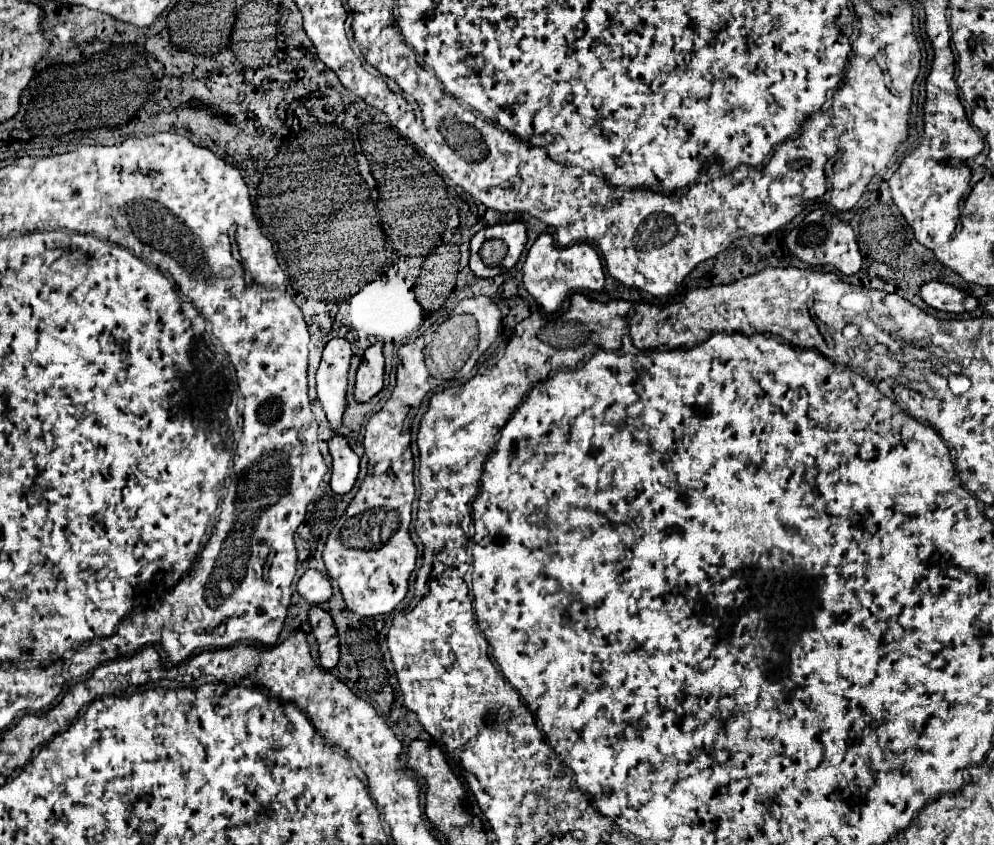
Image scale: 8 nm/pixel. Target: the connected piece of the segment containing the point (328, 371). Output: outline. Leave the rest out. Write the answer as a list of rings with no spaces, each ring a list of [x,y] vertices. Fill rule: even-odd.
[[[332,338],[322,352],[322,362],[316,372],[318,400],[330,420],[332,428],[340,426],[344,406],[346,406],[346,388],[348,388],[348,366],[352,350],[344,338]]]

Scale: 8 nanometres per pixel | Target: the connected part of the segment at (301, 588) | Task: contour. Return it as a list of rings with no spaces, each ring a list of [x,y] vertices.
[[[308,570],[298,580],[296,590],[302,598],[306,598],[312,604],[324,604],[332,596],[332,586],[326,576],[322,576],[318,570]]]

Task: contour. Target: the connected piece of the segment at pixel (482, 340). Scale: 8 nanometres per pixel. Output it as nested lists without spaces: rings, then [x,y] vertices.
[[[476,296],[476,298],[462,300],[454,308],[454,314],[474,314],[474,318],[478,318],[478,350],[474,350],[474,358],[470,358],[470,362],[466,362],[466,366],[461,369],[462,378],[468,378],[472,374],[478,358],[486,352],[486,348],[498,336],[500,310],[488,296]]]

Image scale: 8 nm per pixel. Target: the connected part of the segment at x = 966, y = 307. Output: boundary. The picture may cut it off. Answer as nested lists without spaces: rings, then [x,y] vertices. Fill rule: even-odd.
[[[926,282],[920,288],[920,296],[930,308],[942,310],[942,312],[952,312],[952,314],[970,312],[978,306],[978,300],[974,296],[968,296],[968,294],[960,292],[958,288],[944,284],[944,282]]]

